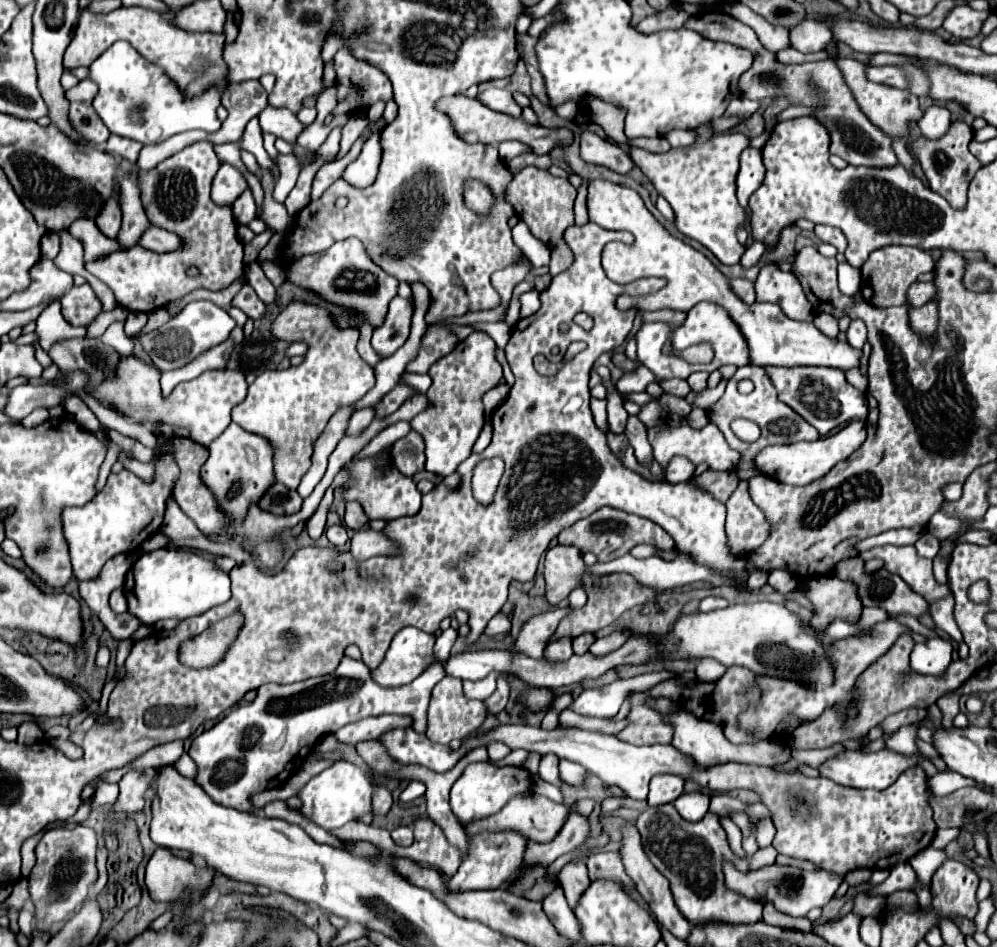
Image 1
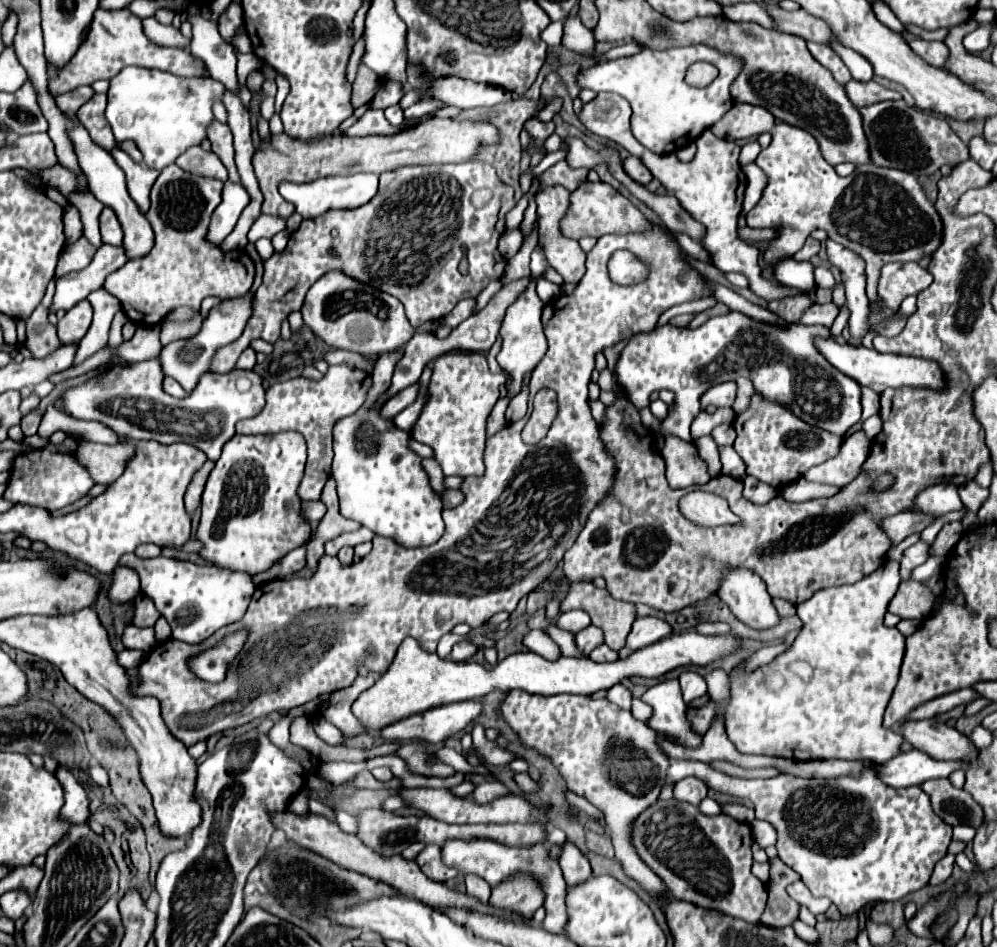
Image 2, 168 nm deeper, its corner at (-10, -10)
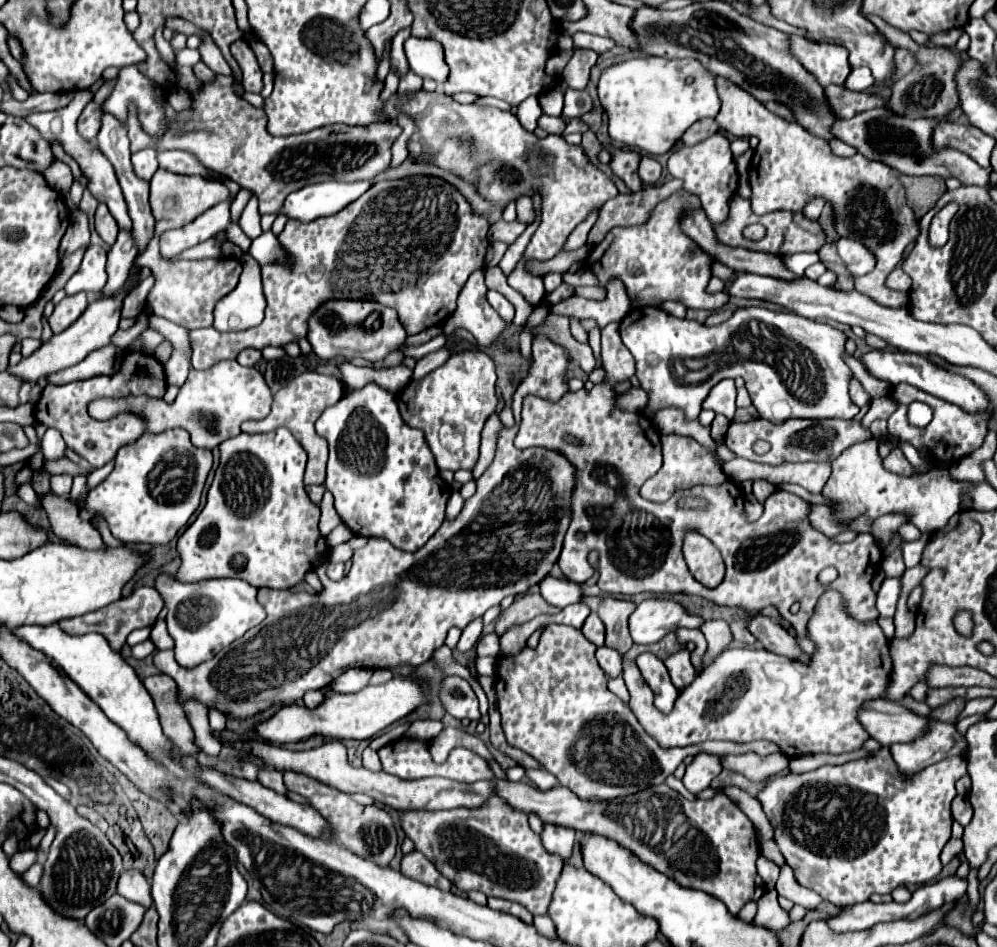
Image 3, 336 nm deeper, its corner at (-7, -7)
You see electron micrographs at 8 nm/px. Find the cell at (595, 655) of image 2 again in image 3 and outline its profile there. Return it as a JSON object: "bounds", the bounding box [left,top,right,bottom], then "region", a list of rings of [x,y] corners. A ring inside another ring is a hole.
{"bounds":[597,647,623,677],"region":[[[599,647],[597,653],[597,663],[599,667],[609,675],[609,677],[619,677],[621,675],[621,663],[623,663],[623,657],[619,653],[615,653],[611,647]]]}

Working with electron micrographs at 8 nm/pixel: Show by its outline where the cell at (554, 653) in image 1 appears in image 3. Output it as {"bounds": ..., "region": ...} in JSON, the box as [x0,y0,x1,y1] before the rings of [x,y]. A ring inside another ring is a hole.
{"bounds":[581,613,605,647],"region":[[[591,613],[591,615],[587,617],[587,621],[585,621],[585,625],[581,627],[581,631],[583,631],[583,635],[585,635],[591,643],[595,643],[597,647],[605,645],[605,627],[603,627],[603,621],[601,621],[595,613]]]}

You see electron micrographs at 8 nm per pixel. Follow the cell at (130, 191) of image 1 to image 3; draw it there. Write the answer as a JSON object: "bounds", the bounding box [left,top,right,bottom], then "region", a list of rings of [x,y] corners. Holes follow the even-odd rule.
{"bounds":[65,247,107,295],"region":[[[89,247],[85,251],[79,271],[65,285],[67,295],[75,295],[79,291],[93,295],[93,293],[101,291],[107,281],[105,263],[107,263],[107,253],[101,247]]]}

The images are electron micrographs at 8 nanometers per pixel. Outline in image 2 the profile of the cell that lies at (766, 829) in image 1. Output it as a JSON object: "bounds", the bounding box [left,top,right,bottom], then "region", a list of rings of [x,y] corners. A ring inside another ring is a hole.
{"bounds":[750,820,778,848],"region":[[[754,820],[750,826],[752,826],[752,836],[754,836],[754,840],[760,848],[768,848],[768,846],[776,844],[778,834],[776,834],[776,828],[770,822]]]}

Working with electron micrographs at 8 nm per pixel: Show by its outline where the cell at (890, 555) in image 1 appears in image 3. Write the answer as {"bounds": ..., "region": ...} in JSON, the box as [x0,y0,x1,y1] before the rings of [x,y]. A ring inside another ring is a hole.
{"bounds":[901,533,929,567],"region":[[[923,533],[923,537],[919,541],[909,541],[909,543],[903,543],[901,547],[901,555],[903,555],[903,561],[907,567],[915,567],[921,559],[921,553],[923,553],[923,547],[929,543],[929,533]]]}

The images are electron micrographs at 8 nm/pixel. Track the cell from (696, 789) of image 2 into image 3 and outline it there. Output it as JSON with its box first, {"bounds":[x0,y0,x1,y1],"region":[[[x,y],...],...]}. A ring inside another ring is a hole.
{"bounds":[683,753,723,793],"region":[[[697,753],[687,765],[687,773],[683,777],[683,785],[691,793],[699,793],[709,787],[709,783],[723,771],[721,767],[721,755],[711,755],[711,753]]]}

